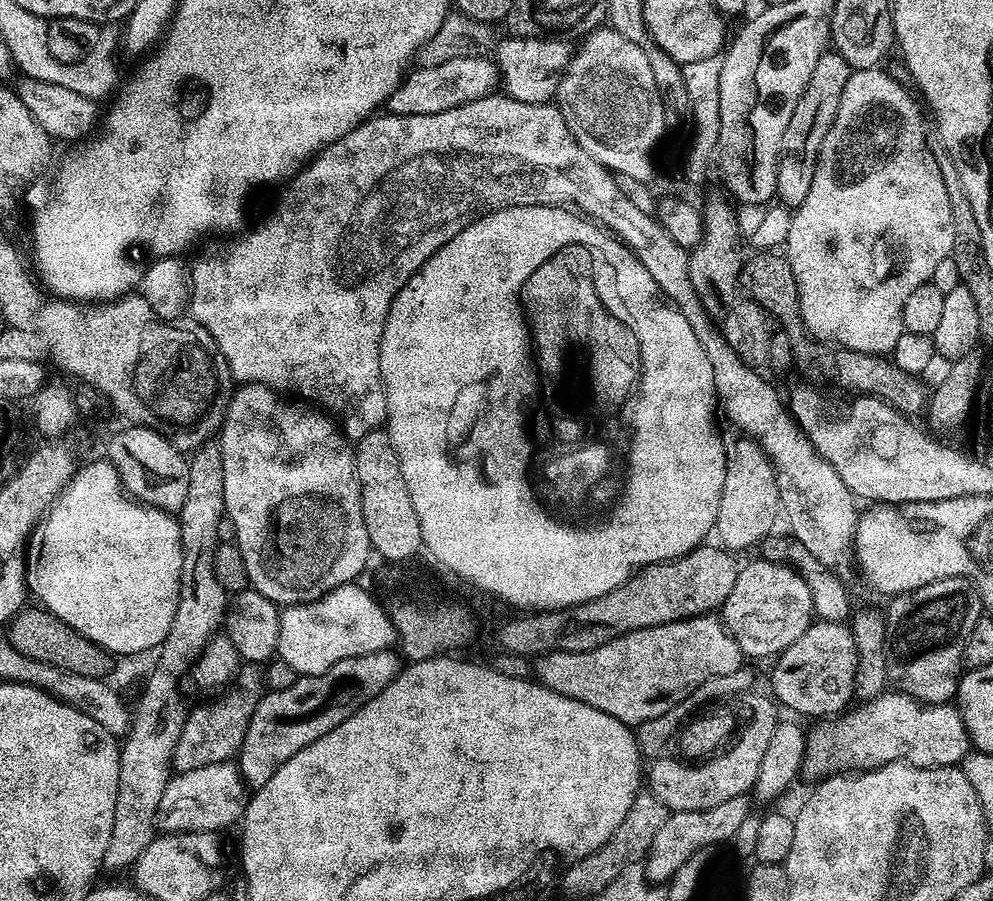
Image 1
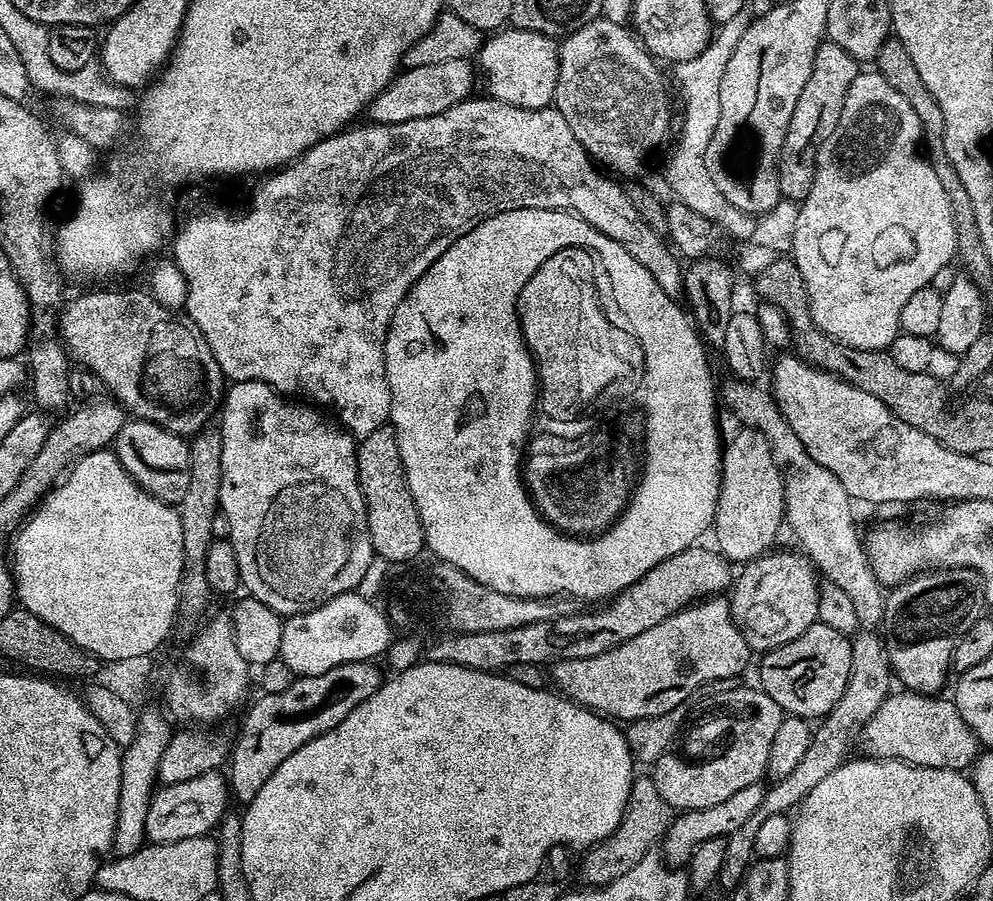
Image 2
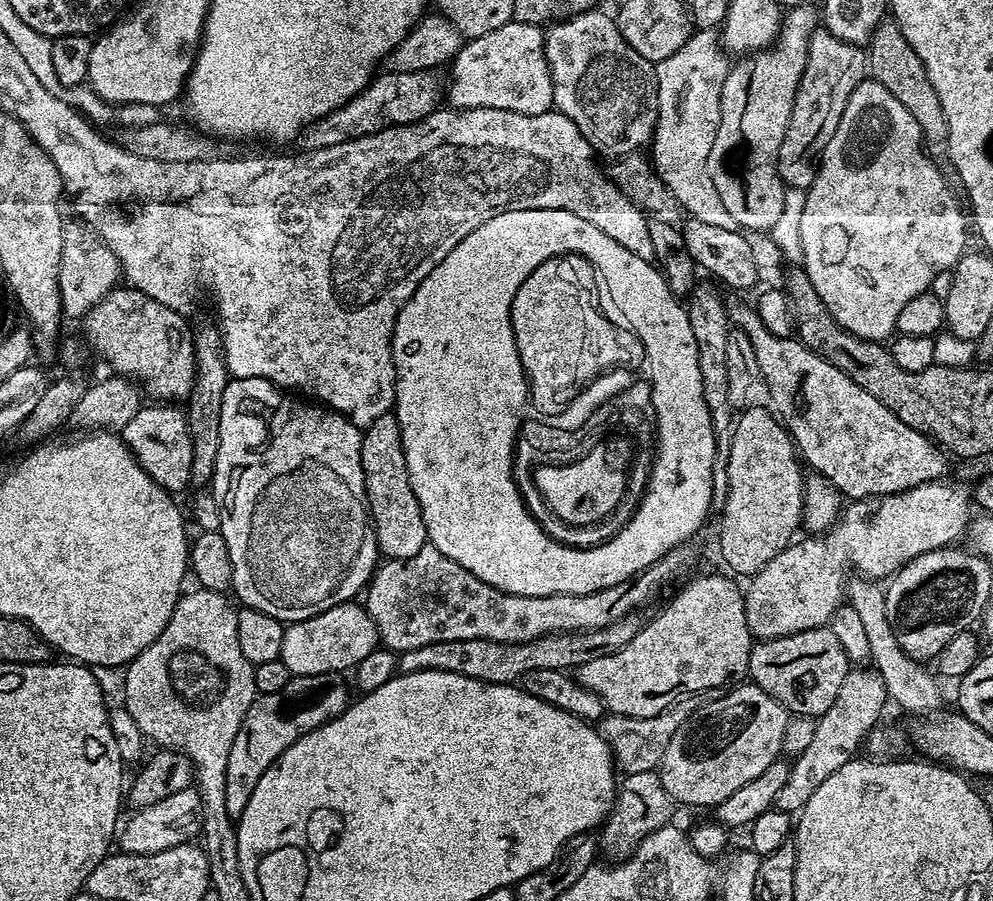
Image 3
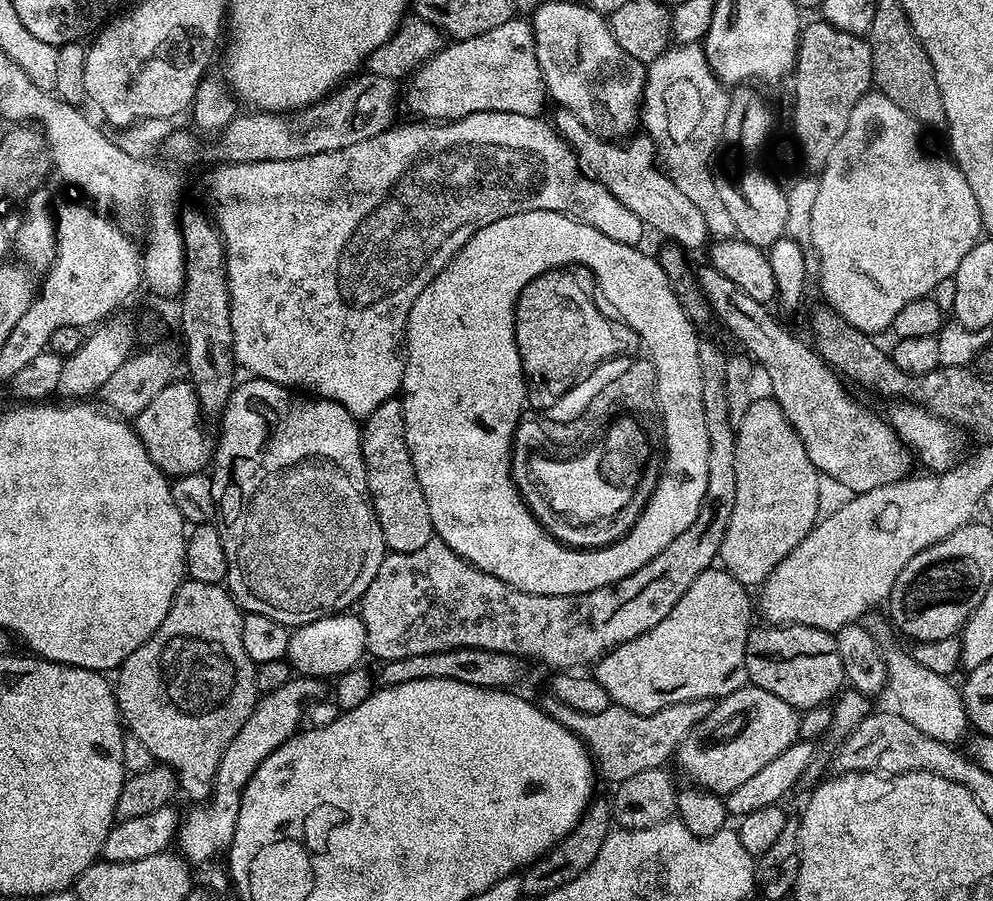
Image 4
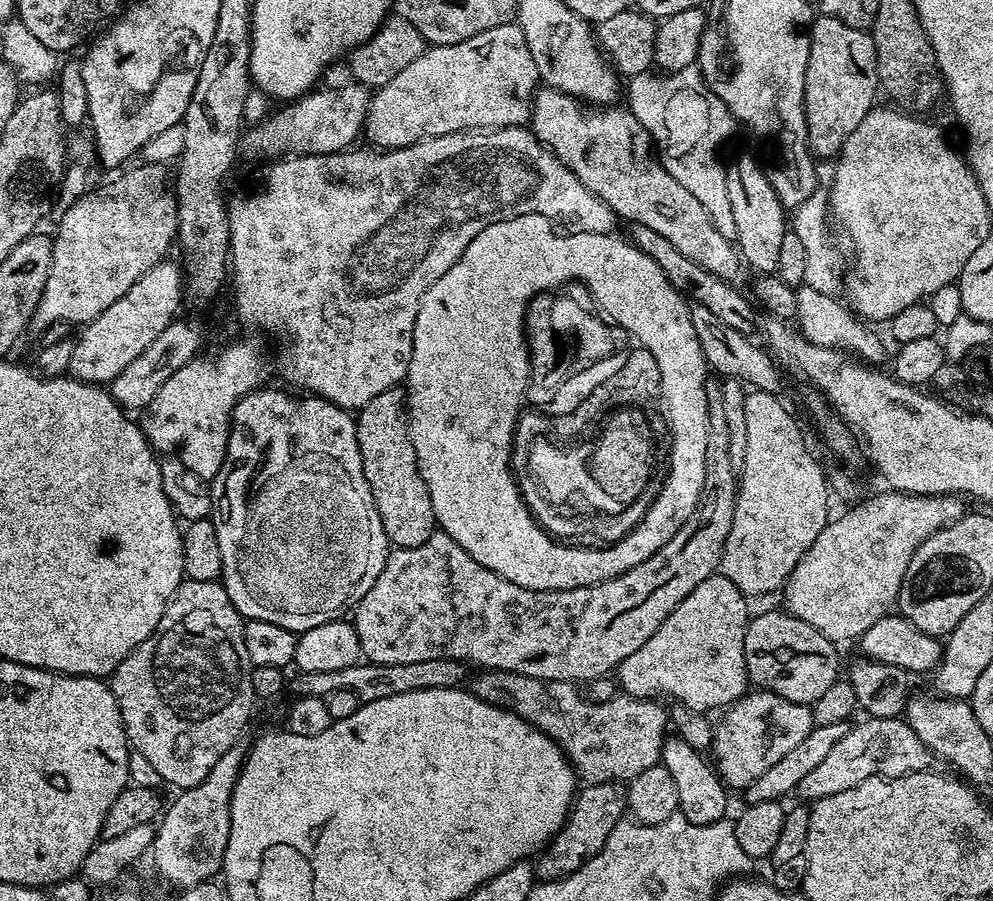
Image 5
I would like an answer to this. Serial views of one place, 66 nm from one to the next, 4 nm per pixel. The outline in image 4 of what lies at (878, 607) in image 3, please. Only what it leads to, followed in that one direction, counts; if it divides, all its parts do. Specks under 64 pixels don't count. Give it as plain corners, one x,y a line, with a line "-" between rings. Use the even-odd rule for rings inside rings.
892,648
883,653
885,668
888,671
887,691
892,691
895,711
899,712
906,722
918,726
922,734
934,738
943,744
959,745
964,735
970,732
968,711
964,705
961,689
951,683
951,679
934,674
934,670
926,670
909,651

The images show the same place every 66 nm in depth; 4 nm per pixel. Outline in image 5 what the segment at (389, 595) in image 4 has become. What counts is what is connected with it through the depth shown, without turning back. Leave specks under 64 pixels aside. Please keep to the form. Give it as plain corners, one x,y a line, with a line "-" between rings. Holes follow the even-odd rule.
716,378
708,379
706,382
706,402
708,403
708,413
706,414
706,470
702,474
700,497
695,510
690,514
690,518
686,518
686,522
682,522
682,526
672,535
670,542
666,542
657,552
650,554
650,558
646,558
646,562
626,570
621,576
603,580
597,584
592,584
588,588
535,592
529,588
518,586
490,570
486,570
486,566
482,566
482,562
470,558
470,554
466,554
466,550
462,550
462,546
458,546
458,542
454,542
454,538
450,538
450,534
437,530
430,534
430,538
426,538
426,542
422,542
422,546
414,546
413,548
393,547
386,558
386,566
382,566
382,574
378,574
374,586
370,586
370,590
366,590
366,594
357,602
354,609
354,617
356,616
354,627
358,634
361,657
370,664
463,660
472,666
481,664
479,667
484,670
517,672
530,678
566,680
569,682
581,682
580,680
589,682
597,680
601,676
615,673
620,663
626,658
630,658
630,654
634,654
634,650
638,650
638,646
642,646
642,642
646,642
646,638
650,638
654,634
654,630
658,630
658,626
662,626
662,622
666,622
666,618
674,610
674,606
678,606
678,602
682,602
682,598
686,598
686,594
690,594
690,590
694,590
694,586
698,586
698,582
706,582
706,578
717,575
720,567
720,555
726,546
730,526
734,522
734,506
736,505
736,489
738,487
738,470
730,462
730,433
726,427
726,410
722,410
723,401
723,383

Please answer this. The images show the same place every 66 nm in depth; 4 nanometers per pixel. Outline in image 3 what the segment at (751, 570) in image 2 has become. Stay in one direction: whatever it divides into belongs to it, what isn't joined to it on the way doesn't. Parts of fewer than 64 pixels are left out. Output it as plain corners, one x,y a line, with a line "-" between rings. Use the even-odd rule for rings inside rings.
943,479
931,480
928,484
922,486
914,486
910,490
905,492
899,492
898,494
890,494
889,496
872,496
868,500
854,500
851,501
841,511
837,521
823,534
813,535
812,540
800,540
788,545
780,551
777,556
770,562
766,562
766,566
761,572
757,572
755,576
751,577
747,581
746,591
744,592
744,605
746,606
746,622
750,626
753,637
756,640
773,640
774,638
782,638
783,636
789,636
790,634
798,634
799,632
805,632
811,628
822,628
829,623
829,620
840,606
845,603
846,600
846,581
849,579
850,573
848,568
857,568
859,575
864,578
888,578
891,577
903,564
909,564
911,560
916,556
926,554
930,550
935,548
946,548
957,543
956,540
965,535
966,529
970,523
970,515
968,516
968,492
970,496
970,488
967,488
964,484
944,484

